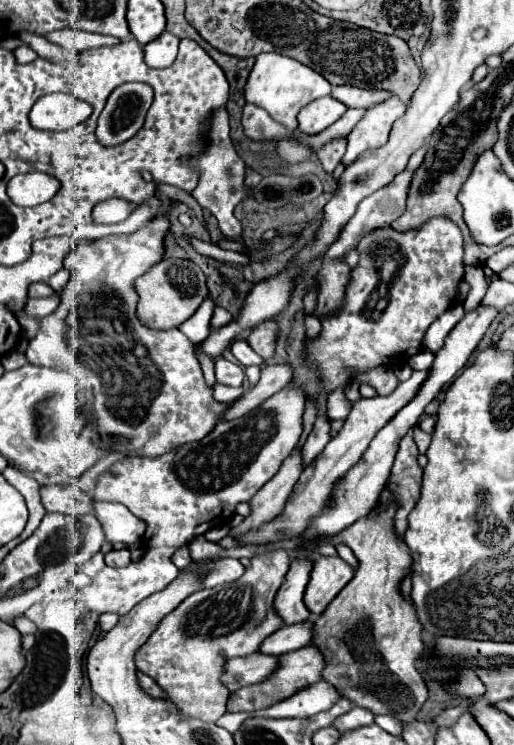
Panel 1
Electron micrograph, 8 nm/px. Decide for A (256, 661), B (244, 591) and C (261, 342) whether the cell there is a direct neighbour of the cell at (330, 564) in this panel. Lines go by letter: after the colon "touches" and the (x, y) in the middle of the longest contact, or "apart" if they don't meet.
A: apart
B: apart
C: apart

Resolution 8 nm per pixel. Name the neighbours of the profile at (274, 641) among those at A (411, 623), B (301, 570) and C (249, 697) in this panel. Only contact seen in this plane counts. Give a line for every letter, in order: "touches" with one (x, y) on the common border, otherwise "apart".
A: touches (312, 631)
B: touches (298, 623)
C: touches (294, 650)

